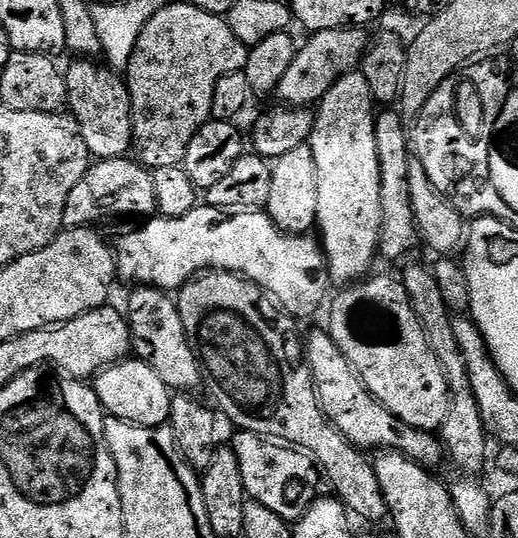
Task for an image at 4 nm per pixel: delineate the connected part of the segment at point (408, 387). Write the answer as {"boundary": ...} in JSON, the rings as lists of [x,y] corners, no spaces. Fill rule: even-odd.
{"boundary":[[[368,277],[348,285],[347,290],[331,306],[331,326],[329,333],[341,348],[343,355],[351,361],[351,366],[359,374],[359,378],[367,385],[369,393],[378,400],[385,409],[393,412],[405,424],[418,430],[438,431],[443,425],[445,416],[449,416],[451,407],[451,389],[447,383],[441,364],[437,364],[437,356],[433,356],[433,348],[429,348],[429,340],[425,340],[425,332],[421,328],[421,320],[417,320],[417,312],[413,312],[409,296],[405,292],[402,281],[395,278]]]}

